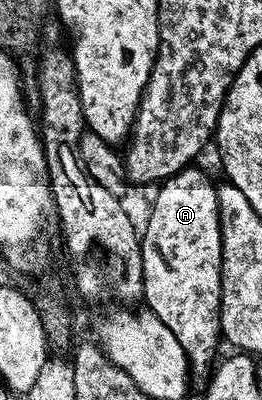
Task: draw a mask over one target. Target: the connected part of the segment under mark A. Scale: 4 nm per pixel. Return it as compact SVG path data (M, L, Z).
M196 166L183 168L178 174L174 174L170 179L163 181L155 189L156 201L152 204L152 213L148 216L148 225L143 225L142 239L140 249L142 250L142 274L144 275L144 294L142 297L147 311L152 312L158 318L162 318L162 322L166 322L166 326L174 334L174 338L178 338L178 342L182 342L182 350L188 359L188 367L191 375L207 377L213 371L213 361L217 359L216 343L221 343L220 334L220 263L222 262L222 250L224 242L220 239L220 207L218 206L218 198L216 197L217 185L212 184L212 180L204 172L199 172Z

